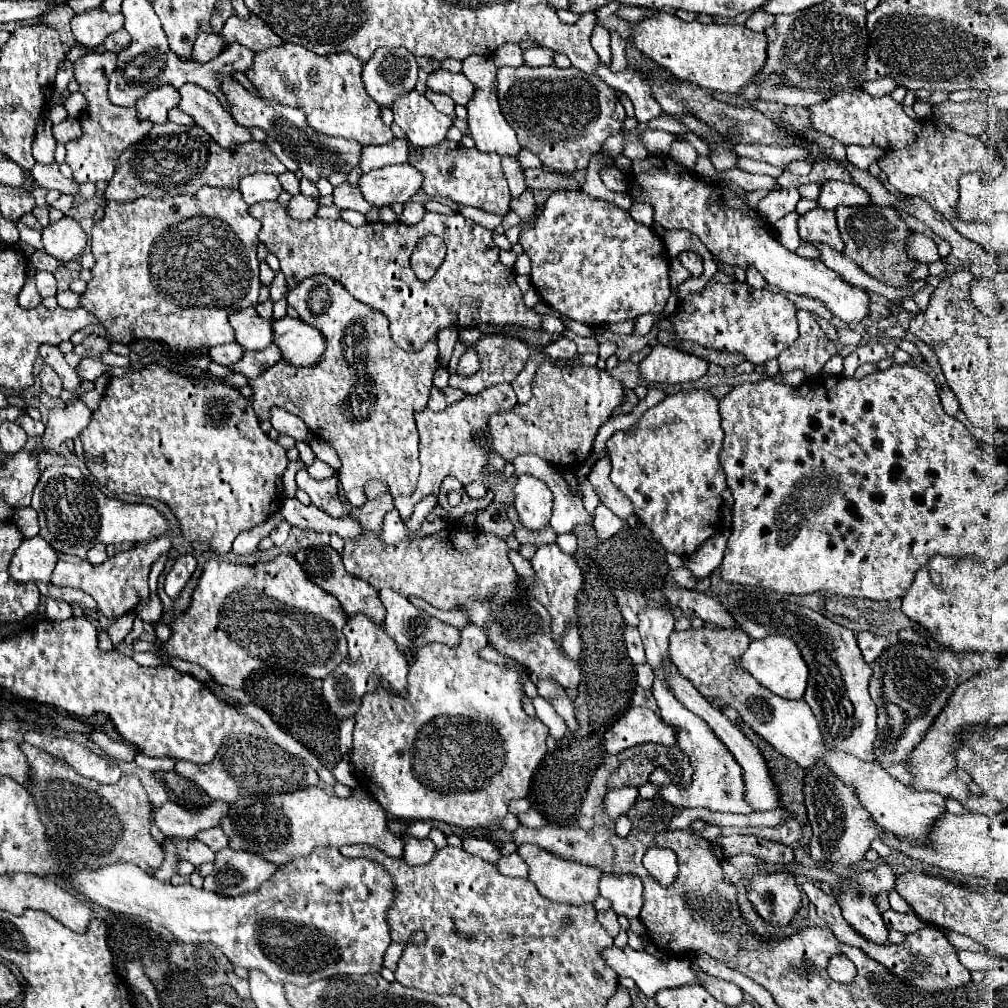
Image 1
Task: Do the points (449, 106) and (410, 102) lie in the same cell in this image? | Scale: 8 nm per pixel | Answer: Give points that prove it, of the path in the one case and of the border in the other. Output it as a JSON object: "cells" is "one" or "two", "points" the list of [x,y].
{"cells":"two","points":[[425,94],[425,97],[435,106],[437,111],[444,113],[447,117],[454,120]]}

